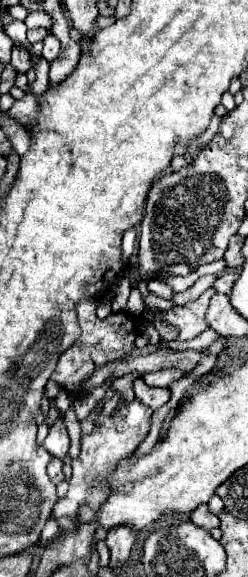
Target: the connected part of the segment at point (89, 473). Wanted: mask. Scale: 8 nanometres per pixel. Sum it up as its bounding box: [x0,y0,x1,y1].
[52,398,152,520]

